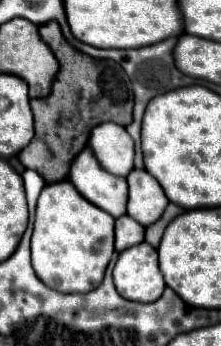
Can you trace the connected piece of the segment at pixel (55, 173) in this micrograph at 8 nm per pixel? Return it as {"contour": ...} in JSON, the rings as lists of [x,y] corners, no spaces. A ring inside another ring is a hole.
{"contour":[[[47,22],[39,26],[39,34],[59,60],[59,72],[55,76],[51,94],[47,98],[31,100],[31,110],[35,116],[35,138],[19,152],[19,162],[25,168],[35,170],[47,184],[51,184],[67,178],[71,160],[85,148],[89,134],[95,126],[103,122],[115,122],[121,126],[131,124],[133,104],[129,102],[131,92],[127,92],[125,96],[117,96],[115,90],[113,96],[103,94],[101,74],[105,72],[107,64],[73,48],[63,38],[57,22]]]}

